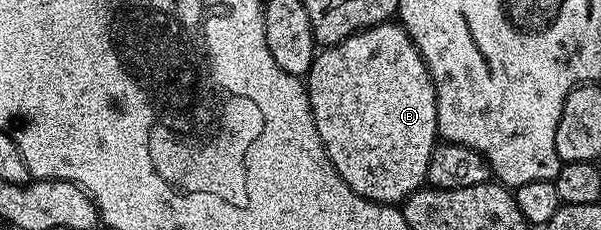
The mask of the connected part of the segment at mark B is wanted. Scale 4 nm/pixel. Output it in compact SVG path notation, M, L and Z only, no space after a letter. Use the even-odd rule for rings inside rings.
M393 20L381 22L377 26L352 34L347 40L343 40L339 44L324 47L313 59L313 67L309 69L307 75L307 89L315 128L319 132L319 140L323 140L323 148L327 152L331 164L339 172L339 176L343 176L345 183L355 192L359 192L359 196L372 202L401 204L409 195L426 185L425 177L431 160L431 152L439 141L437 137L437 97L423 56L415 48L415 44L409 39L408 32L400 24Z

